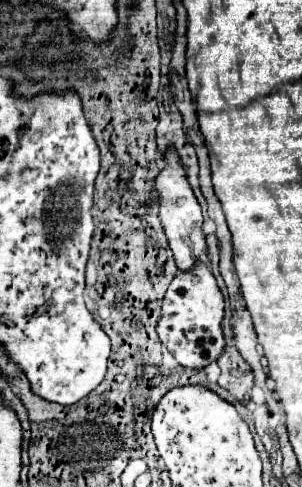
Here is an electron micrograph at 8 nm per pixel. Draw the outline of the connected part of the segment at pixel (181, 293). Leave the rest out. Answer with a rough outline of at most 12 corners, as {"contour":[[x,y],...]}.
{"contour":[[210,267],[170,283],[158,335],[182,367],[224,353],[224,297]]}

